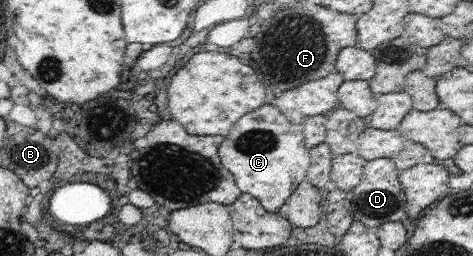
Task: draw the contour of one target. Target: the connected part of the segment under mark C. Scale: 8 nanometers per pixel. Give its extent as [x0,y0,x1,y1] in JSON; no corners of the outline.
[218,103,312,213]

